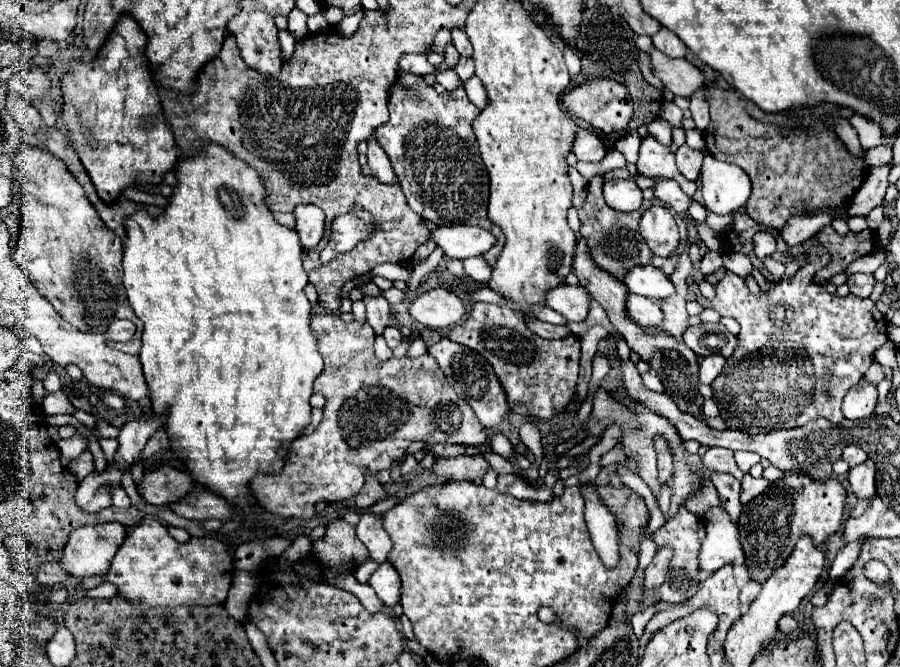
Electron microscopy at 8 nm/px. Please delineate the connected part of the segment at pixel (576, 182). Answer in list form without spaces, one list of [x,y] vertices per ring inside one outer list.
[[[570,167],[570,179],[572,179],[572,185],[574,185],[574,207],[576,209],[582,209],[582,205],[584,205],[584,201],[586,201],[586,195],[588,195],[588,181],[574,169],[574,167]]]

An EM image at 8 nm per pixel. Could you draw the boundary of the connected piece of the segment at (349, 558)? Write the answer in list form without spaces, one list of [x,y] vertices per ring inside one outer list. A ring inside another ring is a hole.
[[[336,519],[326,529],[326,539],[312,543],[312,551],[318,551],[318,561],[324,567],[342,567],[342,565],[360,565],[370,558],[369,551],[362,541],[356,539],[354,525],[348,525],[344,519]]]

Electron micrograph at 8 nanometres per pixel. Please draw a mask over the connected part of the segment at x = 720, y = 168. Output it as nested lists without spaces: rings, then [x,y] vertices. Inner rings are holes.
[[[710,153],[704,155],[700,173],[704,207],[716,215],[726,215],[742,209],[750,197],[750,179],[740,167],[714,159]]]

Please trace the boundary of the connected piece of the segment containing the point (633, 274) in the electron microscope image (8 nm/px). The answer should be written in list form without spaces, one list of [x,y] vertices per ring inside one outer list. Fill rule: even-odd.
[[[654,265],[634,267],[632,271],[628,271],[624,285],[628,287],[630,293],[644,295],[654,301],[662,301],[662,299],[672,297],[676,293],[676,287],[668,279],[668,275]]]

